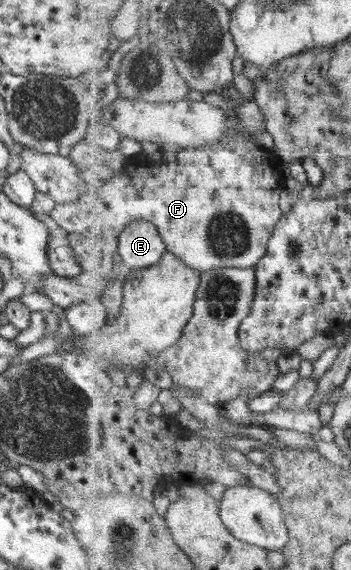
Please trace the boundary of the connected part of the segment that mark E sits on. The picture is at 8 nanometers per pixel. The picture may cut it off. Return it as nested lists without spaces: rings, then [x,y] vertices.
[[[138,220],[121,233],[118,263],[125,270],[142,270],[159,263],[167,251],[158,228],[148,220]]]

